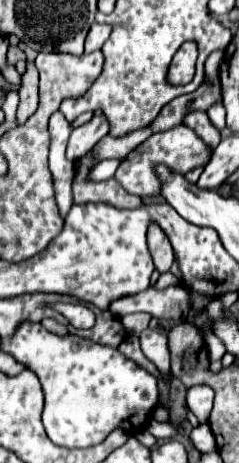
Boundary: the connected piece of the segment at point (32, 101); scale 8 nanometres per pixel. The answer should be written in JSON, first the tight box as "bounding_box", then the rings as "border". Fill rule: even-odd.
{"bounding_box":[17,64,39,124],"border":[[[27,64],[27,72],[23,74],[23,84],[19,88],[19,108],[17,108],[17,124],[25,124],[25,120],[39,106],[39,76],[35,64]]]}

